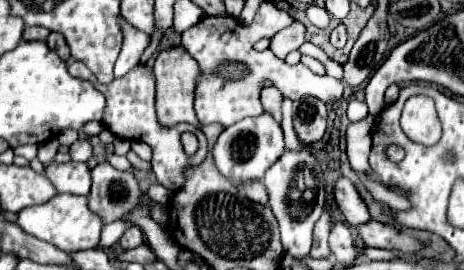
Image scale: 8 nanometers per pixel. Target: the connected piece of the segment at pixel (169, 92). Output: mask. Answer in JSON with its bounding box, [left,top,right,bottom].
[155,47,221,149]

